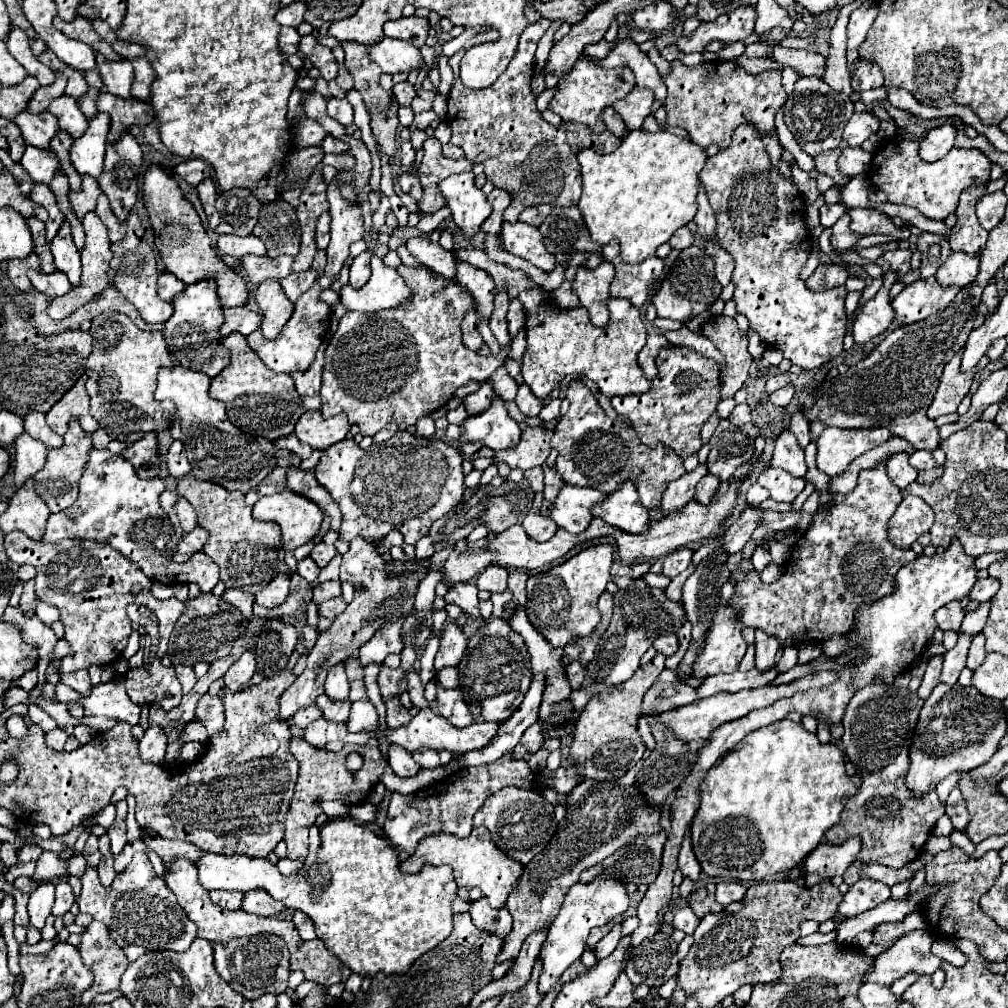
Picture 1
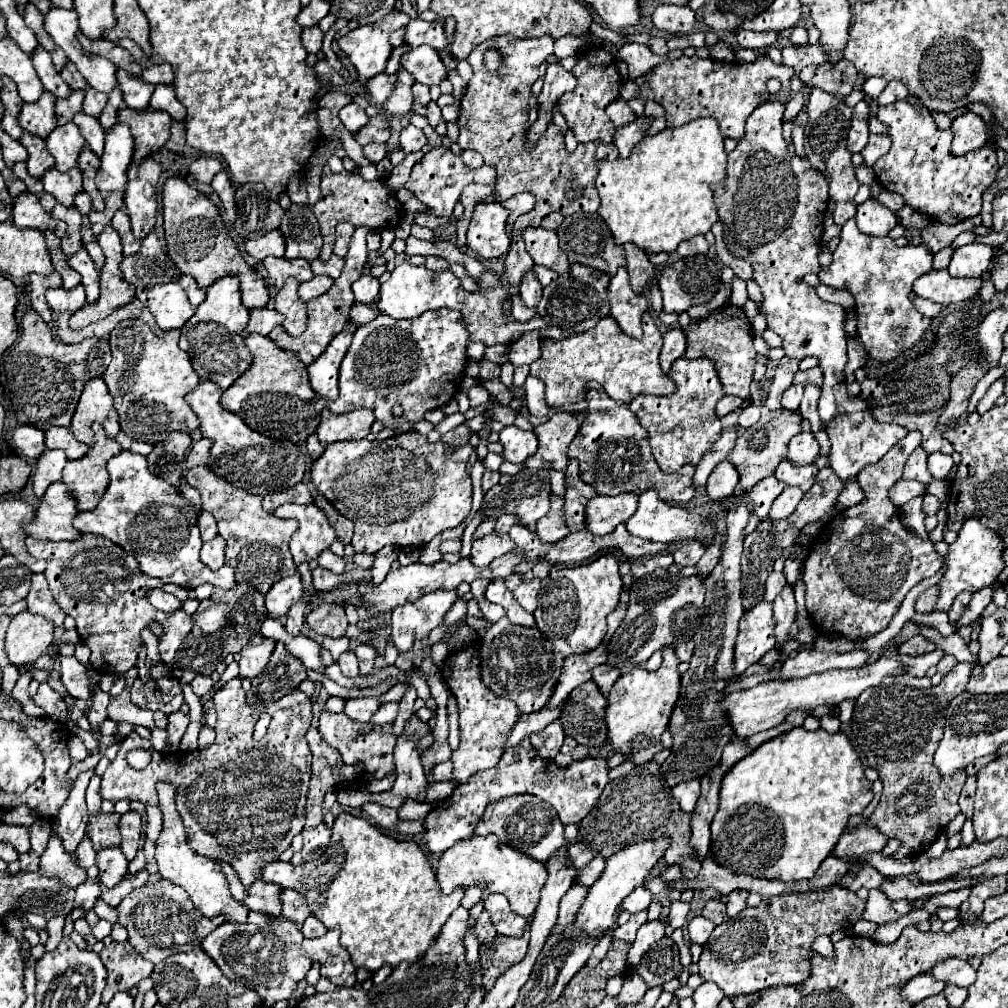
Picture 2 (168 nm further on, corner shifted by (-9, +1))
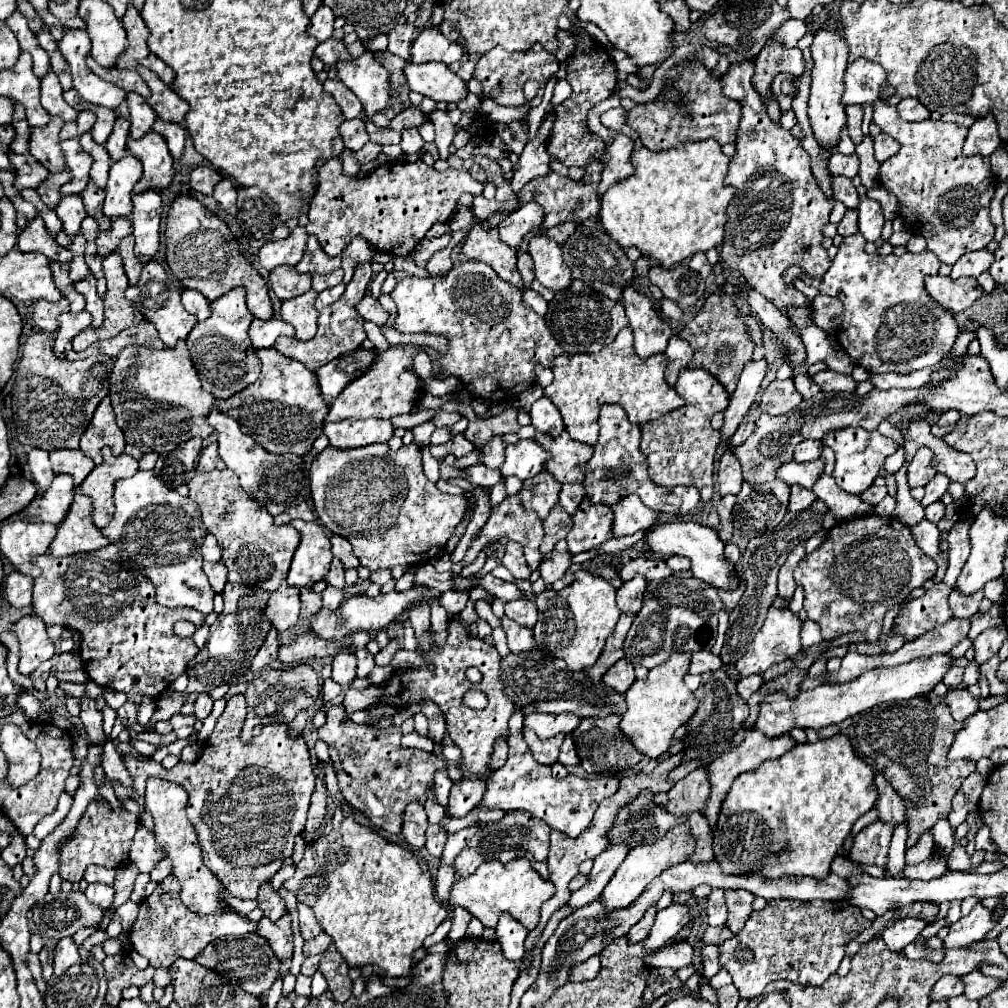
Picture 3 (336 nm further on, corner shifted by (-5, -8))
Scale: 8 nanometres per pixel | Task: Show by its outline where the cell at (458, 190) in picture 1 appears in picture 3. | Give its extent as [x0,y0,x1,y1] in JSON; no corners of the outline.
[461,221,521,287]

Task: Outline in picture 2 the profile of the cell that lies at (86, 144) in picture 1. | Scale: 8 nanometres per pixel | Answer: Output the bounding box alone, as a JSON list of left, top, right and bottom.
[95,124,135,194]

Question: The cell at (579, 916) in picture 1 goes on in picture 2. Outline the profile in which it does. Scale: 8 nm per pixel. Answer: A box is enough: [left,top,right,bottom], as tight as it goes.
[575,836,671,936]

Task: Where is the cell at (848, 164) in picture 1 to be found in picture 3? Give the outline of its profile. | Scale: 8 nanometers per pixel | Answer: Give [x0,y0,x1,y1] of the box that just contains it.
[875,133,899,163]

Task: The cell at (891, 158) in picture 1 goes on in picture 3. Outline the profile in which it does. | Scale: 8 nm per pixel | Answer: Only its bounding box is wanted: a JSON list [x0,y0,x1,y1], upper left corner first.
[843,59,995,265]

